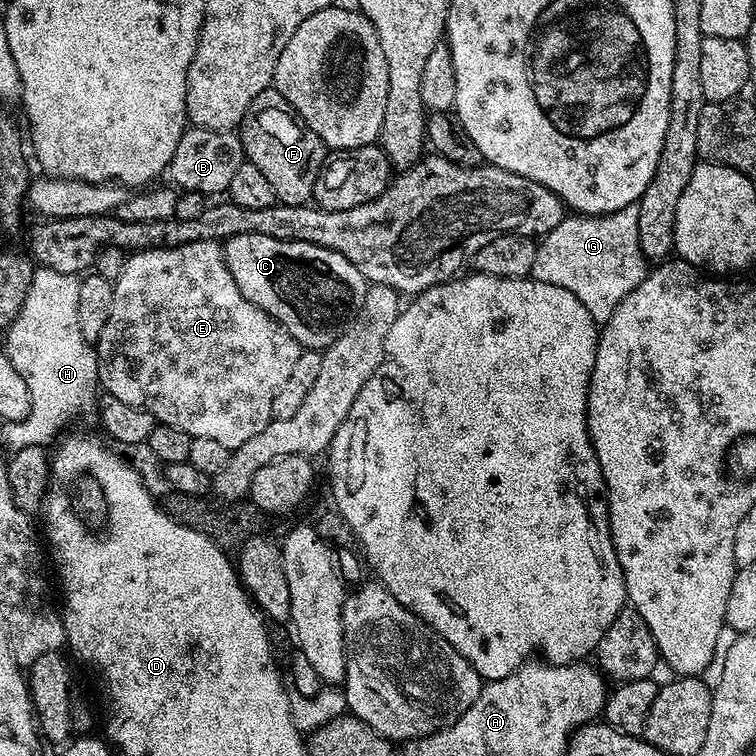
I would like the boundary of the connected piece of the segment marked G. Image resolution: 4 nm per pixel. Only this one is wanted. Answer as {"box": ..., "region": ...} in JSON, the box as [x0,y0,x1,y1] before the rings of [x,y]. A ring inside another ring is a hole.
{"box":[531,206,646,322],"region":[[[633,206],[617,212],[605,212],[603,216],[565,215],[558,226],[543,233],[542,239],[537,243],[531,275],[547,284],[570,290],[570,294],[574,294],[578,302],[586,306],[591,316],[600,322],[607,321],[621,300],[629,296],[644,281],[646,275],[646,261],[638,242],[638,214],[639,207]]]}

